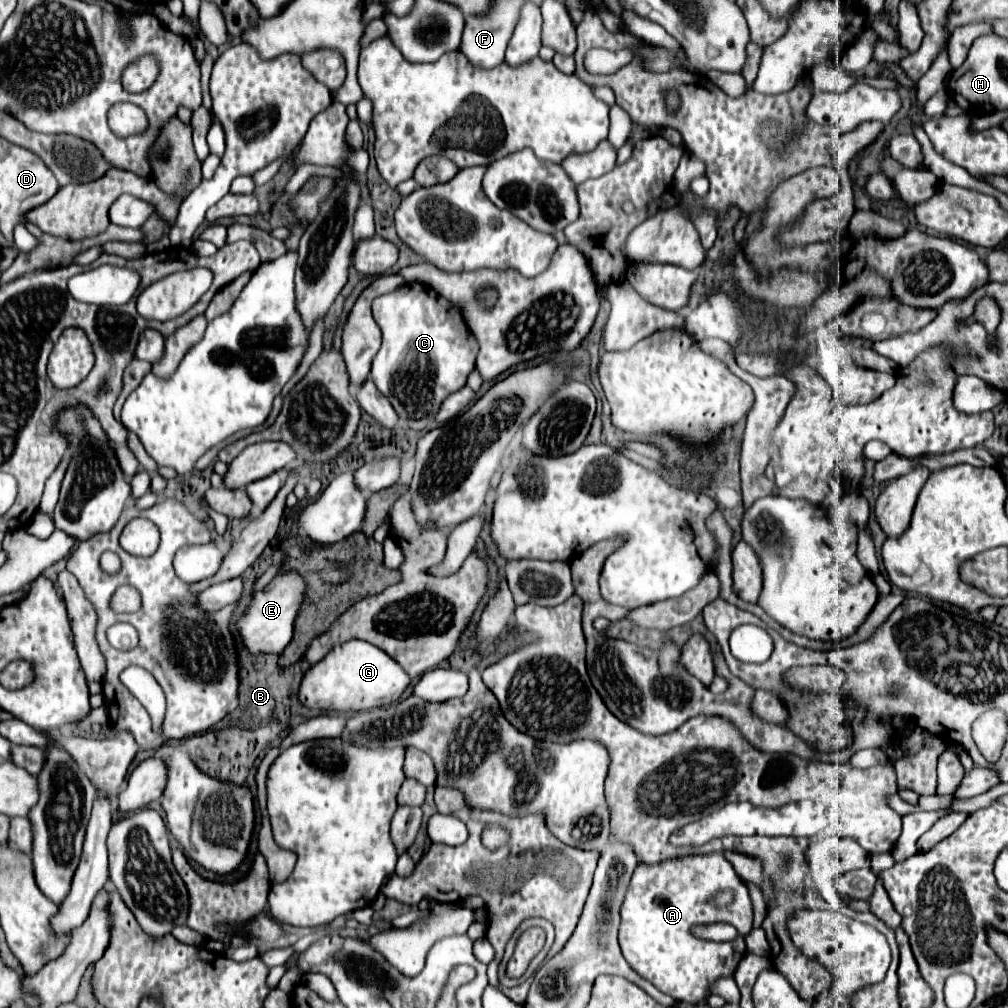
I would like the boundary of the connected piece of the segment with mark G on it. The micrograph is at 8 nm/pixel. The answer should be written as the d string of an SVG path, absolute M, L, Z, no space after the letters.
M350 640L334 646L320 662L312 664L304 672L298 700L310 710L318 708L336 712L360 712L396 702L408 684L410 678L406 678L406 672L402 672L402 668L398 668L398 664L394 664L386 652L382 652L378 646L372 646L370 642Z

